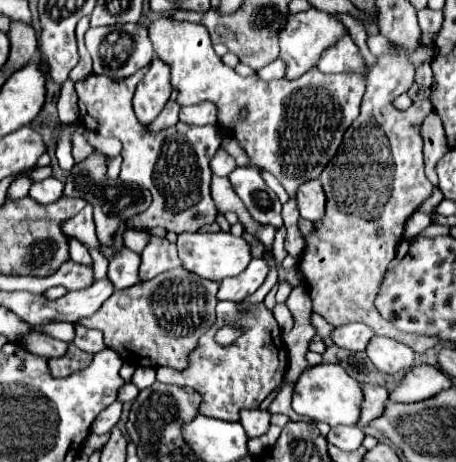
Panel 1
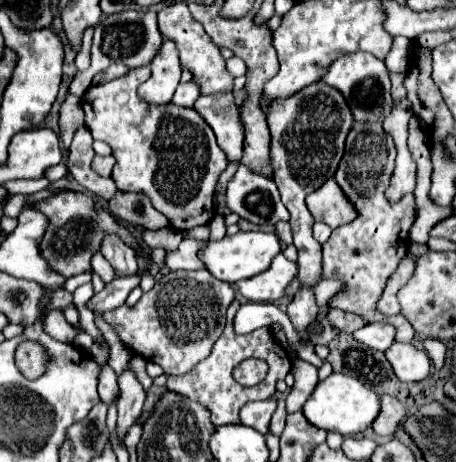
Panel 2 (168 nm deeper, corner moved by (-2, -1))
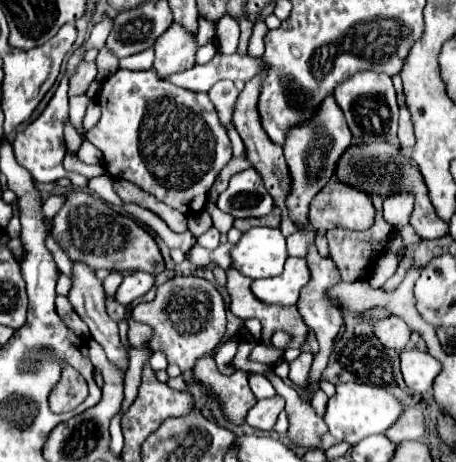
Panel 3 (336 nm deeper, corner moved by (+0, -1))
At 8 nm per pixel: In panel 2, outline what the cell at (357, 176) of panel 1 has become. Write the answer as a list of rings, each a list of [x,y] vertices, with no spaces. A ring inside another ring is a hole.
[[[352,124],[352,130],[346,138],[346,152],[336,170],[336,182],[340,184],[344,194],[356,204],[356,208],[360,208],[360,218],[356,218],[352,224],[332,230],[328,242],[322,244],[324,278],[336,278],[346,282],[346,290],[330,300],[332,308],[354,312],[358,316],[364,316],[368,322],[390,322],[398,330],[396,340],[410,342],[414,338],[414,330],[410,322],[404,320],[404,316],[382,316],[380,312],[376,312],[376,302],[386,286],[386,280],[396,270],[398,262],[406,256],[410,244],[408,230],[416,216],[416,204],[412,194],[404,196],[396,204],[384,198],[394,170],[394,158],[394,142],[382,130],[382,124]]]

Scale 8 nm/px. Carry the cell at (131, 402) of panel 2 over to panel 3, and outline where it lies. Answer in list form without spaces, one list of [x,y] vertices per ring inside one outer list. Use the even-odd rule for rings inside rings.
[[[74,262],[74,270],[72,270],[74,278],[72,278],[72,290],[70,290],[70,304],[74,308],[74,312],[88,324],[90,328],[90,336],[104,348],[108,360],[118,366],[124,374],[128,370],[128,352],[126,348],[122,346],[120,342],[120,336],[118,336],[118,324],[106,314],[106,308],[104,308],[104,290],[102,290],[102,282],[94,276],[94,272],[86,266],[86,264],[80,264],[80,262]]]

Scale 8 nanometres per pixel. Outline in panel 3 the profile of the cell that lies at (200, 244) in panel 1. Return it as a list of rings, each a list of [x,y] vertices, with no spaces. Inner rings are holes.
[[[250,228],[230,250],[234,270],[252,280],[280,276],[286,256],[286,240],[278,228]]]

